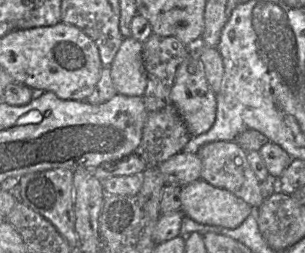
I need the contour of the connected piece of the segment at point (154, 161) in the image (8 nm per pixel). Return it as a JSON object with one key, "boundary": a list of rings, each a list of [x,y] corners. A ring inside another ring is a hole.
{"boundary":[[[171,103],[161,110],[148,112],[142,130],[142,138],[135,154],[139,155],[148,166],[158,166],[183,151],[190,138],[191,135],[184,120],[174,104]]]}

